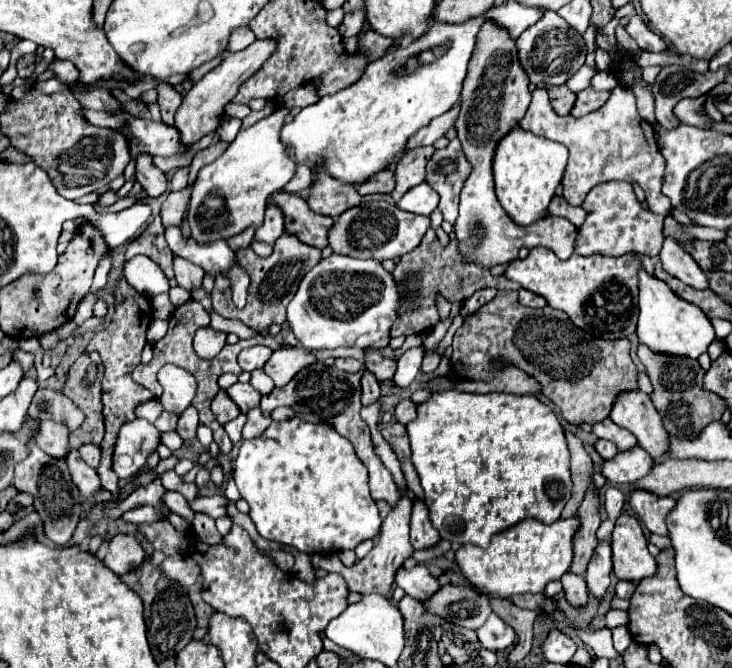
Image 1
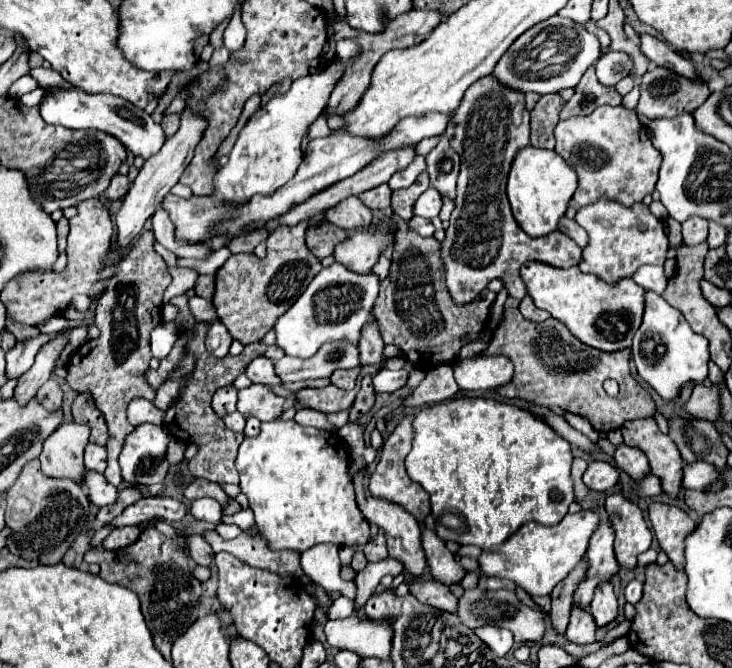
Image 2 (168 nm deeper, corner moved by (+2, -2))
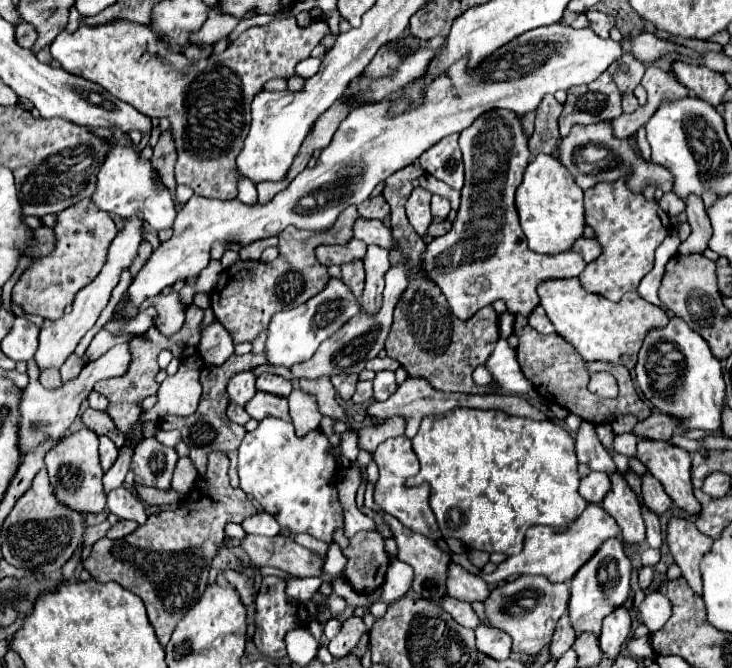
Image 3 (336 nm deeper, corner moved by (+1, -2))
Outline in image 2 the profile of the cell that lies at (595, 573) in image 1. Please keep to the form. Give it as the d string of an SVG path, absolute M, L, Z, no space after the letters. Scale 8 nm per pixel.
M611 581L599 583L599 587L595 587L595 595L591 599L589 609L591 609L591 615L597 623L597 627L603 627L617 617L617 599L613 595Z

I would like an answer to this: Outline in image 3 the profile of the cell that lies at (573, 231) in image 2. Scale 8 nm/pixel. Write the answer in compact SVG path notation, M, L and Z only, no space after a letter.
M582 237L582 239L578 239L578 241L574 243L574 251L580 253L586 263L590 263L590 261L594 261L594 259L602 253L602 247L600 247L600 243L598 243L596 239L586 239L586 237Z

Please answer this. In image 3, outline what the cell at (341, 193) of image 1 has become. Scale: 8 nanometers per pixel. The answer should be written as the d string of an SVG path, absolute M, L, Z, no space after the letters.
M358 217L358 221L354 223L354 237L364 241L366 245L376 243L384 249L392 249L396 247L396 239L392 239L392 231L382 223L382 221L368 221Z

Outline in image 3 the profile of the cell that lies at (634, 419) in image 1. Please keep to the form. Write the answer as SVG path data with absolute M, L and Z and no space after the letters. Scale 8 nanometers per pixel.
M640 439L638 459L662 483L674 505L694 517L700 513L700 503L694 497L694 487L690 481L692 455L688 451L678 449L666 441Z

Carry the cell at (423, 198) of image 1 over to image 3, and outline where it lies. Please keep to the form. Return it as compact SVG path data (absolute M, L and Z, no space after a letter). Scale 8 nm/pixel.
M434 195L432 197L432 215L440 217L440 219L446 219L448 213L450 213L450 201L446 197Z

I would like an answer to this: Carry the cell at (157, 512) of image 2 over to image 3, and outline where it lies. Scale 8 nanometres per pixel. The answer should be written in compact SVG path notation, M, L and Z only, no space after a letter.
M110 515L106 521L102 521L100 525L94 525L94 527L86 527L84 529L84 535L82 535L82 547L88 547L88 545L94 545L98 539L102 539L106 535L106 531L118 521L116 515Z

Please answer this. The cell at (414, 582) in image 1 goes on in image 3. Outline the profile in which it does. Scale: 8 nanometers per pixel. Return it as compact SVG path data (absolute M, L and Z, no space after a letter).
M444 597L442 609L444 609L446 613L450 613L460 625L464 625L464 627L468 627L468 629L476 629L476 627L480 625L480 619L478 619L478 615L474 613L474 609L472 609L470 603L462 603L462 601L458 601L458 599Z

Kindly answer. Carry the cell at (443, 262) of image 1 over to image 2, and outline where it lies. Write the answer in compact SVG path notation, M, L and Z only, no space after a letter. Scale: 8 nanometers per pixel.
M393 215L395 223L395 245L393 245L393 263L389 269L389 275L381 281L381 291L379 299L375 303L375 319L381 331L381 337L385 343L397 345L409 363L415 363L415 367L421 369L433 369L437 363L445 361L455 361L457 353L461 349L461 335L469 335L469 341L477 339L477 333L483 329L483 323L487 321L489 315L489 305L497 297L493 291L481 291L471 303L465 303L459 307L451 299L451 293L447 291L445 285L445 271L443 271L443 261L441 261L441 243L435 237L421 237L415 235L413 231L407 231L407 223Z

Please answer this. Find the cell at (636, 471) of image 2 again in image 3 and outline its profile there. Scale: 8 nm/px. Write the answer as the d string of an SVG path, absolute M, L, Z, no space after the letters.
M650 473L642 477L642 499L644 503L648 503L648 509L656 515L662 515L672 507L672 499Z

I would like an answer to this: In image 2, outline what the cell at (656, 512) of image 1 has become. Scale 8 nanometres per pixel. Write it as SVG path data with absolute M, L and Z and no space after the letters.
M659 501L649 505L649 521L661 549L677 569L683 569L683 539L693 531L695 521L683 509Z

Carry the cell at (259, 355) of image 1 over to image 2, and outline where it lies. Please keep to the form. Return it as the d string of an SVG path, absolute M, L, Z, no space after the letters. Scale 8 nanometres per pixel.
M253 359L247 369L245 375L253 381L253 383L261 383L261 385L281 385L281 379L275 375L273 371L273 361L271 359Z

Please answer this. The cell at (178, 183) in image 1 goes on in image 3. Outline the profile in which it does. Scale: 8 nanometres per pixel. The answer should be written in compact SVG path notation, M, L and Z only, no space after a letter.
M276 17L268 25L256 25L240 33L226 51L198 61L198 85L196 81L196 63L184 59L180 53L170 53L160 43L160 39L148 29L134 25L130 21L112 21L98 27L80 25L76 33L68 35L62 31L50 51L52 57L74 75L80 75L88 81L102 85L108 93L116 95L120 101L130 103L142 115L150 119L170 119L170 131L176 143L178 161L176 161L176 181L194 189L196 195L206 199L236 199L238 179L242 177L236 167L236 155L244 147L244 139L250 127L250 103L256 93L264 89L264 83L274 77L292 77L294 67L310 57L310 51L330 33L326 21L314 21L310 27L300 29L294 17Z

